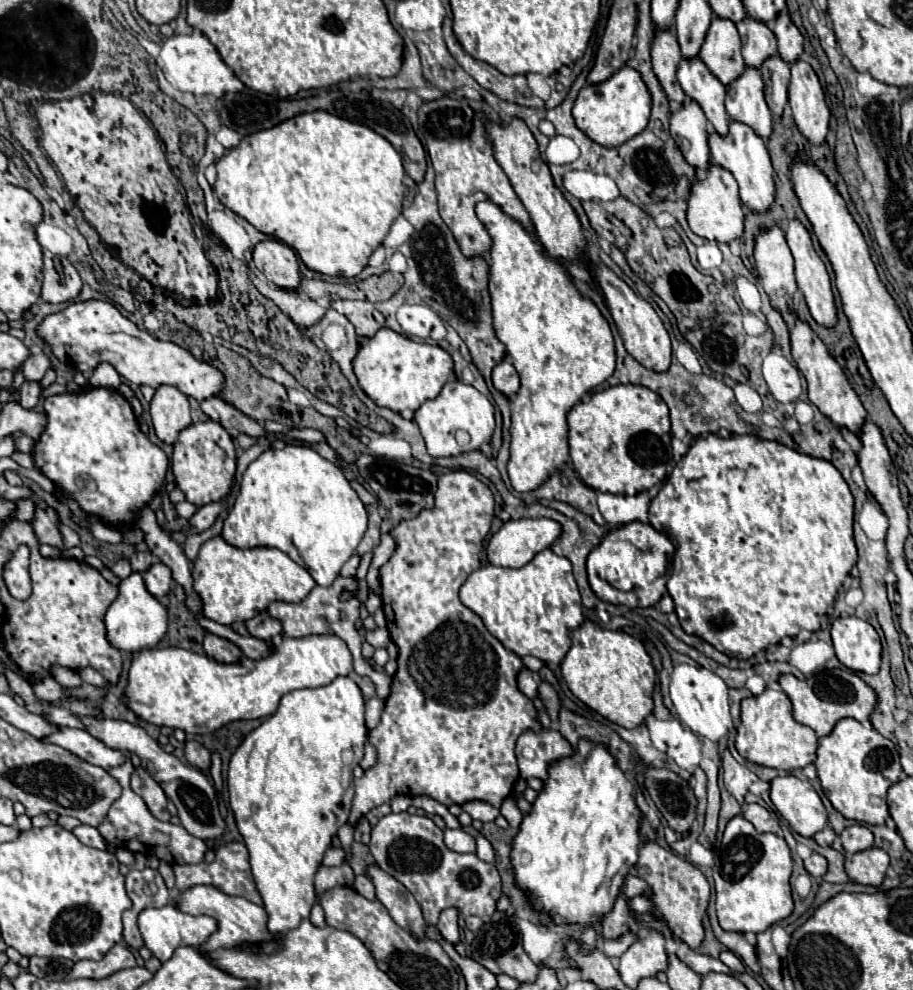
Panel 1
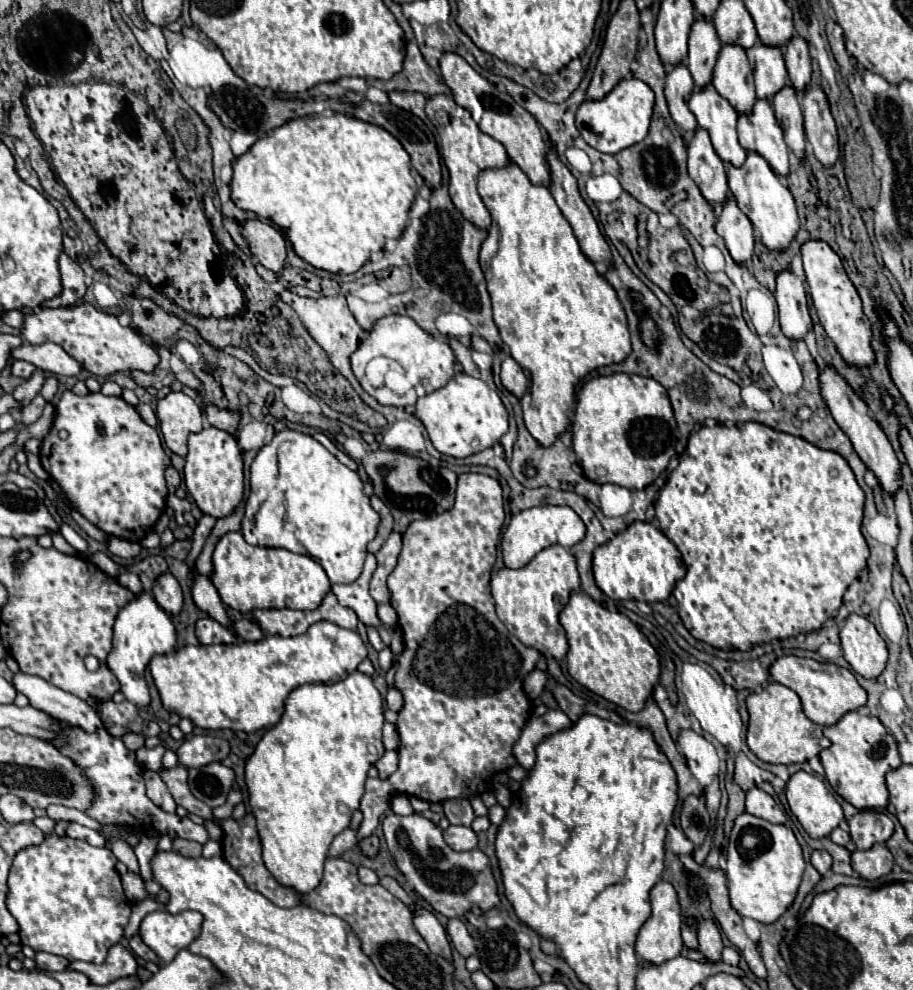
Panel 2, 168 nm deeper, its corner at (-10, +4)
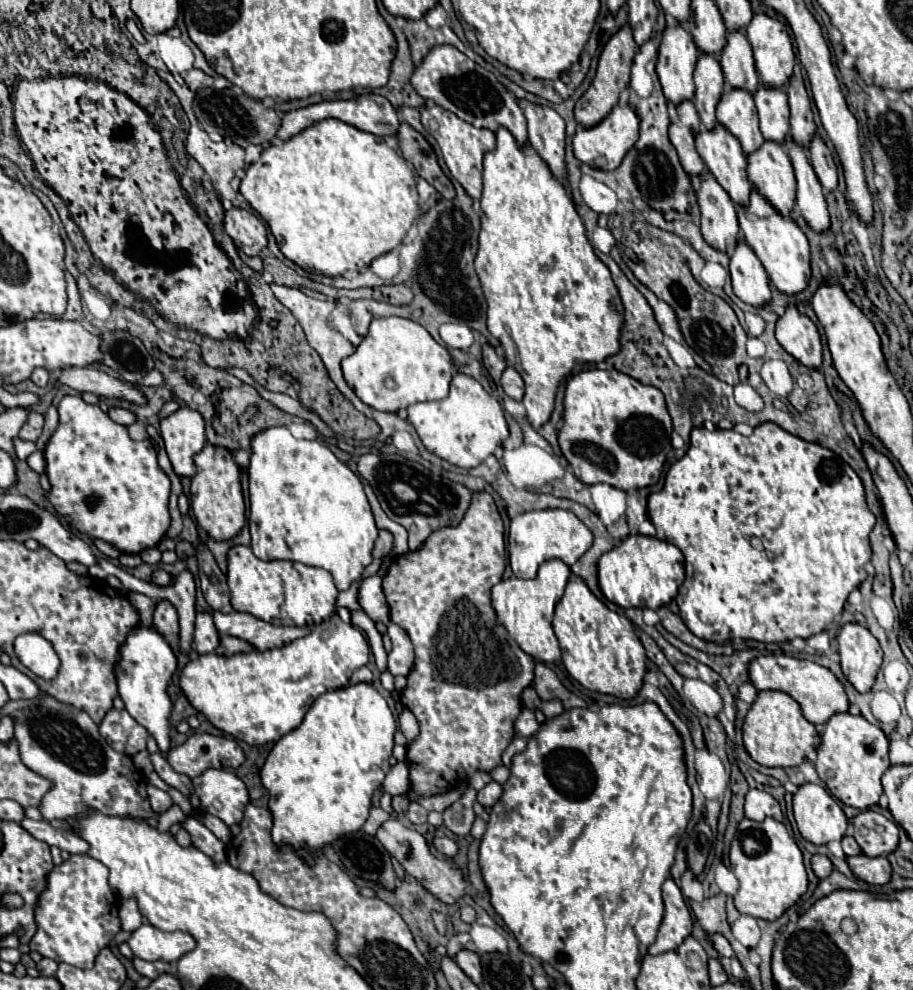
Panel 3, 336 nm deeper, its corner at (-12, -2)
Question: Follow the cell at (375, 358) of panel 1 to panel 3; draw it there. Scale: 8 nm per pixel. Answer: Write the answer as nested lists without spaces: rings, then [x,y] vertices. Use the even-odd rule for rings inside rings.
[[[388,316],[370,324],[370,332],[364,336],[356,352],[342,360],[342,372],[364,404],[382,412],[398,412],[414,402],[446,398],[452,380],[452,358],[448,350],[440,346],[420,324]],[[384,376],[392,376],[396,380],[394,390],[388,390],[382,384]]]

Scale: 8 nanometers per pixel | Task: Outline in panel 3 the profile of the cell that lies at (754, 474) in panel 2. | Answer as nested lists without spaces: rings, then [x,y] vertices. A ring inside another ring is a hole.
[[[766,422],[756,426],[752,436],[742,436],[736,430],[706,430],[706,428],[694,428],[692,430],[692,440],[688,452],[676,460],[668,474],[666,474],[666,484],[660,492],[654,492],[648,496],[648,516],[652,524],[656,526],[656,538],[666,540],[674,546],[678,546],[684,554],[684,566],[686,566],[686,580],[680,586],[680,592],[676,596],[676,604],[680,608],[680,618],[684,624],[694,632],[698,638],[724,644],[734,638],[742,640],[758,640],[758,642],[786,642],[796,636],[808,638],[812,634],[818,634],[828,628],[828,624],[842,612],[844,602],[848,594],[866,580],[866,562],[872,556],[870,544],[868,544],[868,534],[874,528],[874,514],[866,506],[864,498],[864,486],[858,478],[858,474],[834,452],[828,448],[822,448],[820,444],[806,442],[780,426]]]

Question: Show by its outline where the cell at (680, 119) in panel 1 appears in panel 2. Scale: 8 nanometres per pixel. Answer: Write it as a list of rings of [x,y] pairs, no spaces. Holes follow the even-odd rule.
[[[700,128],[688,144],[688,174],[712,208],[726,204],[728,184],[724,162],[716,156],[716,152],[712,152],[708,132],[700,132]]]

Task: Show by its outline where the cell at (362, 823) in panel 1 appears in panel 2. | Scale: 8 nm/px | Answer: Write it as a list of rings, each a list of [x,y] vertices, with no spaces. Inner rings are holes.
[[[372,834],[372,836],[368,836],[368,838],[362,838],[362,840],[358,842],[358,846],[360,846],[362,854],[368,856],[368,858],[374,858],[374,856],[378,854],[378,850],[380,850],[380,842],[378,842],[378,836],[376,836],[376,834]]]

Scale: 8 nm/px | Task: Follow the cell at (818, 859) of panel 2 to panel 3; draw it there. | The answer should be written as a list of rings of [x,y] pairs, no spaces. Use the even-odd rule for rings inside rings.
[[[816,854],[816,856],[812,856],[810,862],[812,862],[812,870],[814,870],[814,874],[816,874],[820,880],[830,876],[830,872],[832,872],[832,862],[830,862],[826,856]]]

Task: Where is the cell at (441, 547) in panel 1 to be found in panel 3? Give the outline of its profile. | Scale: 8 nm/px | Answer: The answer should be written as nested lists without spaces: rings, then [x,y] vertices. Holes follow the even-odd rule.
[[[474,492],[472,494],[472,502],[466,510],[466,514],[462,516],[462,522],[458,526],[444,526],[442,530],[434,530],[434,534],[430,534],[426,538],[426,542],[414,550],[414,552],[406,552],[402,556],[396,556],[388,568],[388,574],[384,576],[382,582],[382,590],[386,596],[386,602],[390,606],[390,620],[398,626],[402,626],[412,644],[414,644],[414,664],[412,670],[408,674],[408,686],[404,688],[404,692],[400,694],[400,702],[402,706],[406,706],[418,720],[420,724],[420,734],[414,742],[408,744],[408,754],[406,754],[406,762],[410,766],[410,790],[416,792],[418,796],[430,798],[436,794],[444,794],[450,792],[454,788],[458,788],[458,784],[464,784],[474,772],[484,770],[484,772],[492,772],[496,766],[502,764],[502,752],[506,750],[506,746],[512,742],[514,738],[514,722],[520,716],[522,704],[520,704],[520,694],[526,686],[532,684],[534,680],[534,658],[530,654],[526,654],[516,642],[514,638],[510,638],[508,630],[498,622],[496,612],[490,604],[490,588],[502,580],[504,574],[504,566],[506,566],[506,544],[504,544],[504,522],[498,514],[498,508],[494,504],[494,498],[488,492]]]

